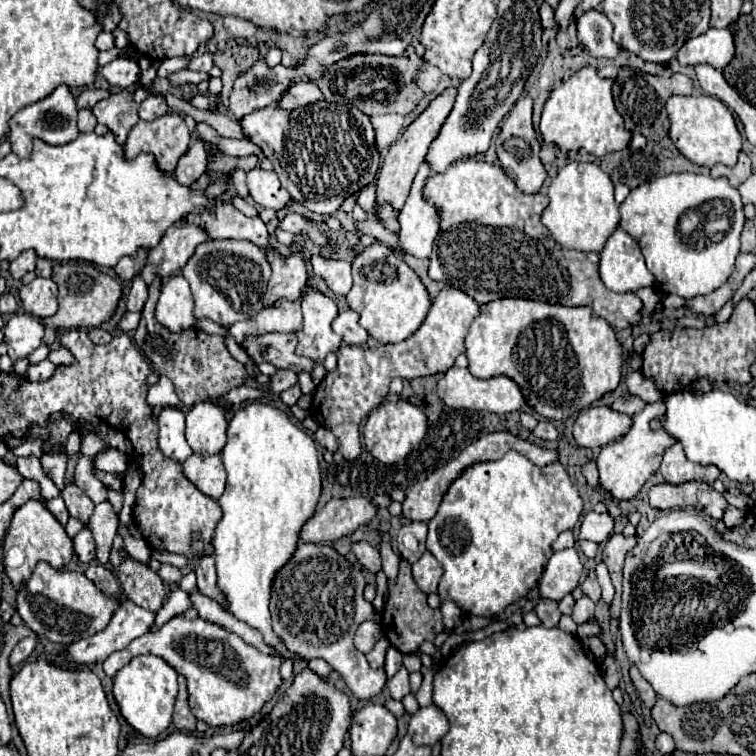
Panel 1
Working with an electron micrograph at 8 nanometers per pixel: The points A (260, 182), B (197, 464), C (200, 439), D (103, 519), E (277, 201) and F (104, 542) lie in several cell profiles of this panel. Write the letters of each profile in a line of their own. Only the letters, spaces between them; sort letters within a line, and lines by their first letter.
A E
B
C
D F

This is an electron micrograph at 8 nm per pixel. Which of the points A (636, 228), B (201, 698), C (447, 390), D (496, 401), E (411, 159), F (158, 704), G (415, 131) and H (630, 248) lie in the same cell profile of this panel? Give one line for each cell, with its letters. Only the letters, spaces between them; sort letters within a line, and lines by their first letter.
A
B
C D
E G
F
H

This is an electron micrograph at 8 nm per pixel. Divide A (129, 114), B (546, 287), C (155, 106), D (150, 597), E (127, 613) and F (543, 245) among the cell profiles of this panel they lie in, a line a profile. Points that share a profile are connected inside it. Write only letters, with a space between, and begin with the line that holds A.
A
B F
C
D
E

